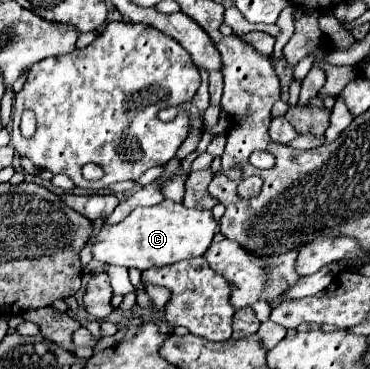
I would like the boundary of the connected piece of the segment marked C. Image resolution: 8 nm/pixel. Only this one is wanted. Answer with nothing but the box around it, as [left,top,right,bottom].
[91,199,217,271]

